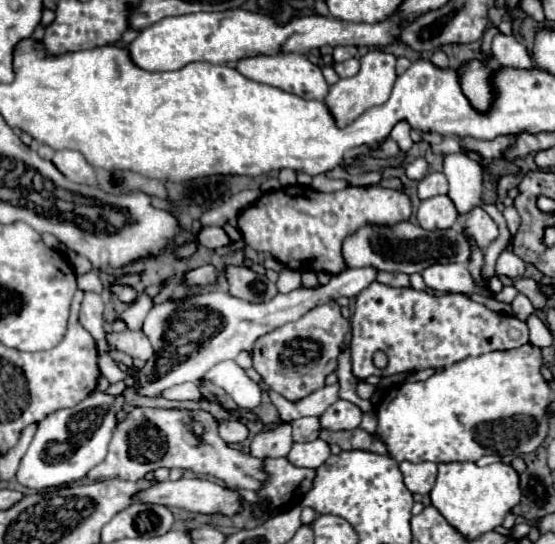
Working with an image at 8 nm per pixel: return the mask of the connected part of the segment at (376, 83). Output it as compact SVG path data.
M383 50L367 52L361 58L359 74L355 74L353 78L343 78L337 84L333 84L329 96L325 98L325 104L329 106L329 112L333 114L337 126L347 126L355 118L359 118L365 110L369 110L369 106L379 106L381 102L387 102L395 80L397 80L395 56L389 52L383 52Z

